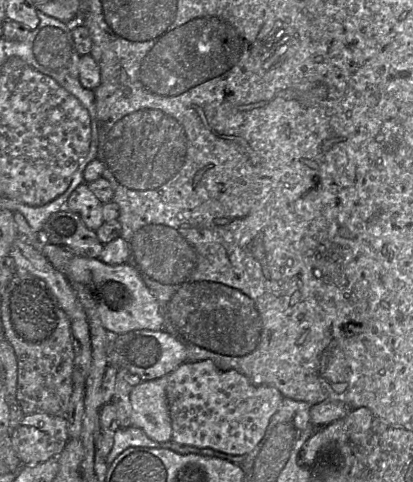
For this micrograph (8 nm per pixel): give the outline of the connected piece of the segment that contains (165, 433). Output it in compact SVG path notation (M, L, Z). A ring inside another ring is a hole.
M168 376L141 381L130 396L133 425L158 443L172 440L172 424L166 396Z

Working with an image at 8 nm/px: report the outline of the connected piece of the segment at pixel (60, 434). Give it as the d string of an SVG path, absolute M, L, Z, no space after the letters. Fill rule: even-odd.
M46 413L28 414L11 436L22 465L38 464L63 452L69 440L67 420Z

